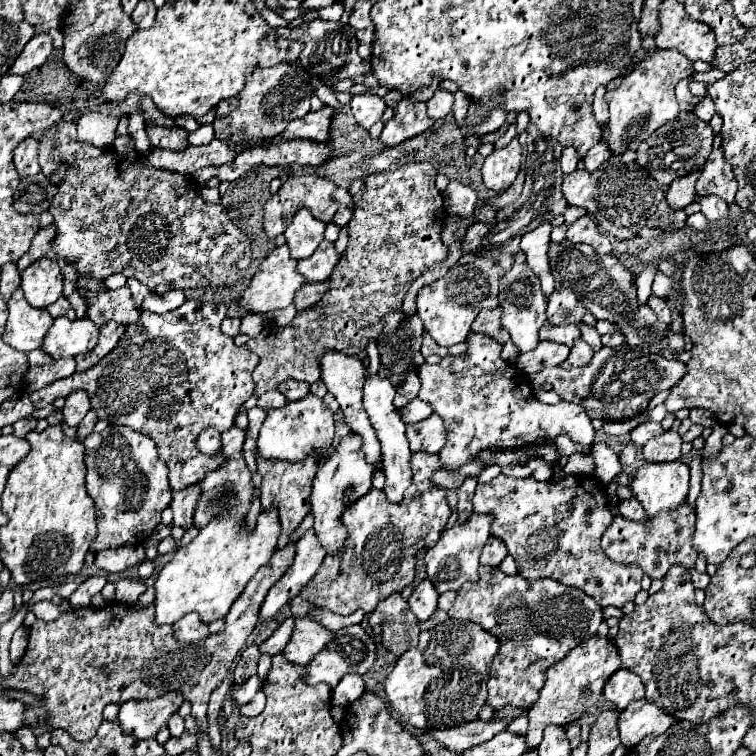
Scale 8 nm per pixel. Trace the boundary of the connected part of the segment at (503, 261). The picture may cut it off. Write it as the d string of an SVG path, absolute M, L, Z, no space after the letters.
M507 252L479 258L473 254L463 254L459 262L441 280L419 290L417 316L423 320L425 330L439 346L449 348L459 342L465 342L477 314L485 308L495 308L499 304L497 302L499 280L511 268L511 264L513 256Z

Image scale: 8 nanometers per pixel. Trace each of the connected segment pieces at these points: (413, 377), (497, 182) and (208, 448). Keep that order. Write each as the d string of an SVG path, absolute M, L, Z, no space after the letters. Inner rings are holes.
M407 372L407 378L403 382L403 386L397 388L397 394L395 394L395 406L397 408L403 408L407 402L411 402L415 396L419 394L417 390L417 372Z
M513 138L513 142L501 150L493 150L491 156L485 158L483 162L483 184L489 190L495 192L505 192L521 166L521 144L517 138Z
M205 428L197 438L197 448L203 454L215 456L217 452L221 452L221 432L215 428Z

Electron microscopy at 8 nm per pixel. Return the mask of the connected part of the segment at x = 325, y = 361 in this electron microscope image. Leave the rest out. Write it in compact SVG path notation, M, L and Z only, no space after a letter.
M327 350L319 358L319 364L321 364L321 378L323 378L325 386L327 386L327 390L333 392L337 402L341 404L347 426L351 426L351 430L363 438L363 452L367 456L367 462L377 462L381 458L381 446L379 446L377 434L375 434L375 430L373 430L373 426L371 426L371 422L367 418L363 402L361 402L363 400L363 382L365 382L365 366L363 366L363 362L359 358L355 358L355 356L341 354L337 350Z

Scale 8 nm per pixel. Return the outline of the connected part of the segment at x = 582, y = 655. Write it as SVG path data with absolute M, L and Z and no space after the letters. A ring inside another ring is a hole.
M593 636L587 642L575 646L571 654L567 654L563 660L559 660L555 666L547 670L547 680L545 686L539 692L539 700L533 704L529 710L529 730L527 730L527 744L531 748L537 748L543 736L545 726L555 724L555 726L565 726L573 720L579 720L601 696L603 686L611 674L617 672L621 666L619 650L613 640Z

